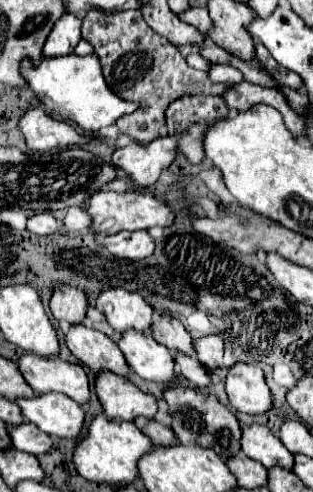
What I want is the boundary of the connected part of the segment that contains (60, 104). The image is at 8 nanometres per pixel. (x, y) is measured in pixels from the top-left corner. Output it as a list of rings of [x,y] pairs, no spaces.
[[[76,54],[56,58],[44,56],[40,64],[34,64],[30,58],[24,58],[20,62],[20,74],[48,114],[62,120],[72,120],[82,130],[98,130],[104,126],[112,126],[114,120],[136,110],[134,102],[116,98],[114,92],[106,86],[100,60],[94,54],[84,58]]]

